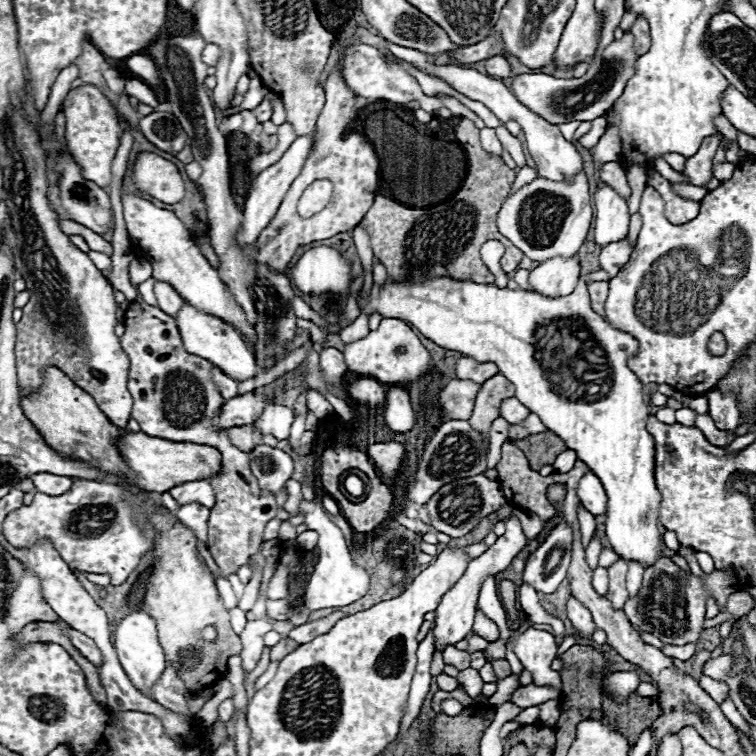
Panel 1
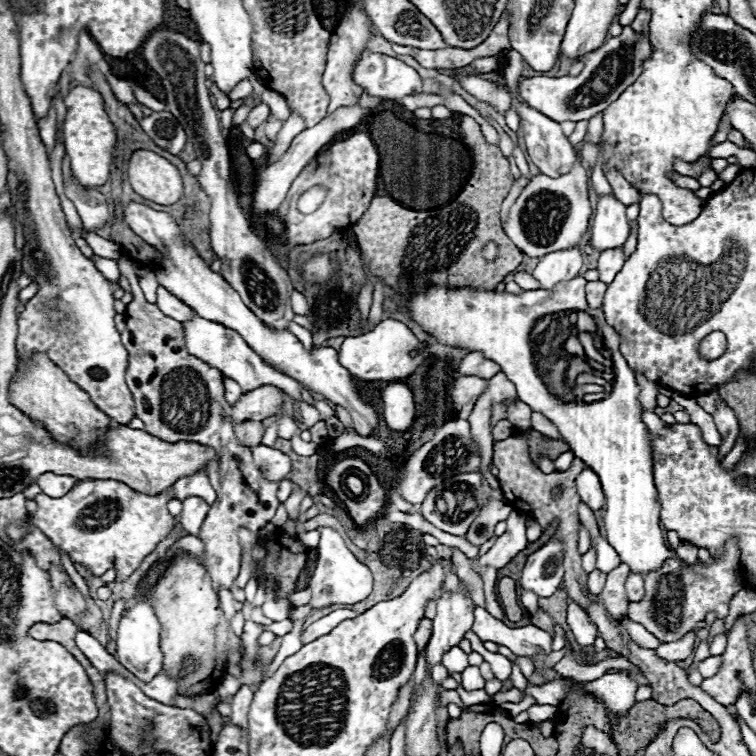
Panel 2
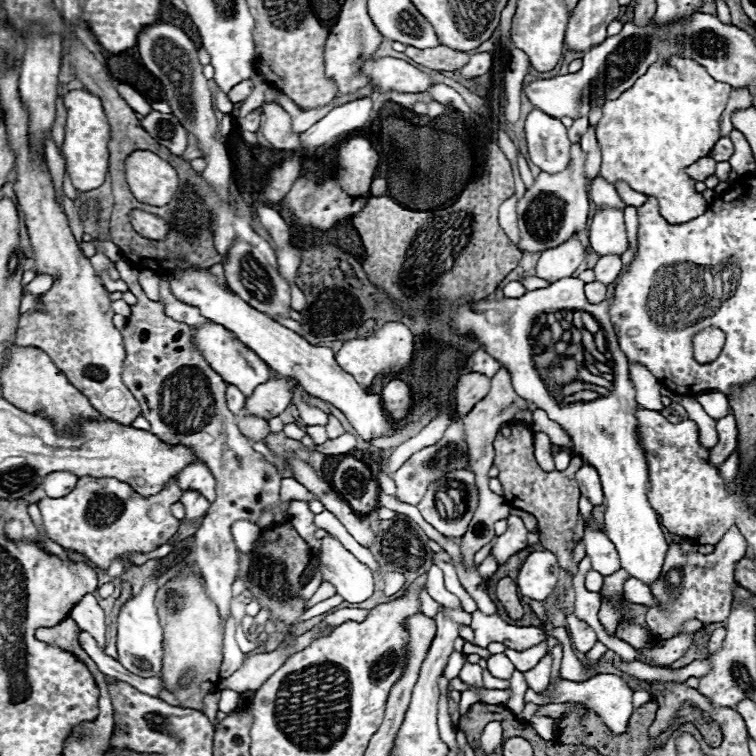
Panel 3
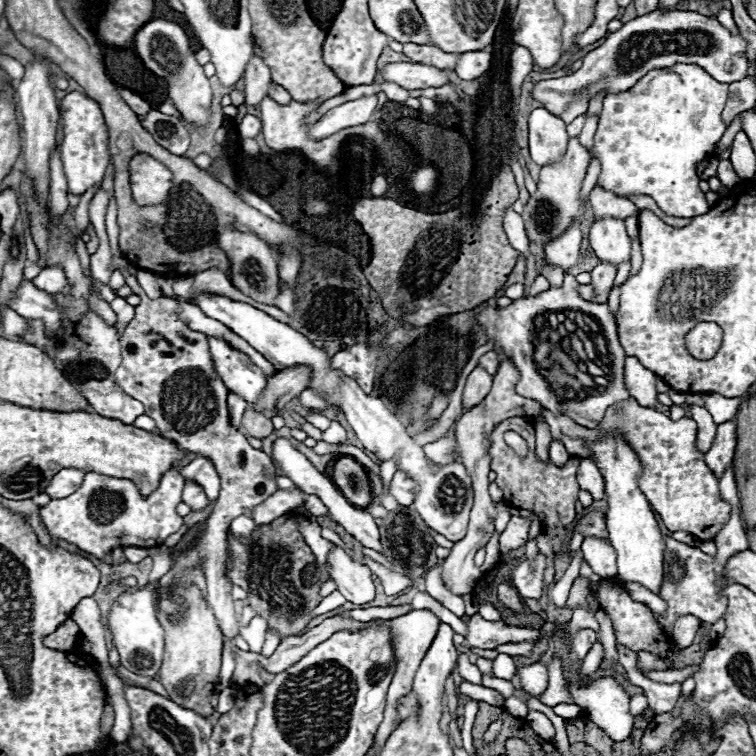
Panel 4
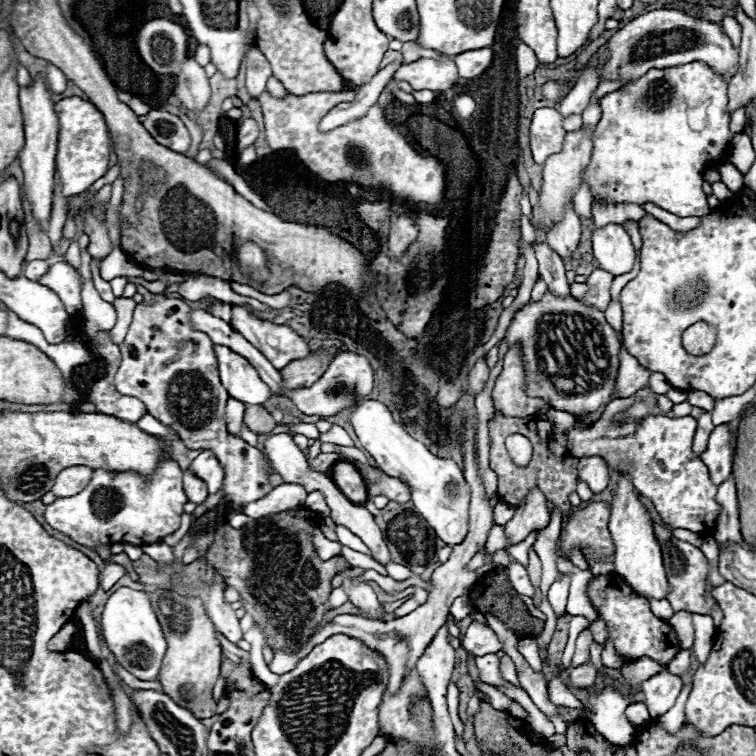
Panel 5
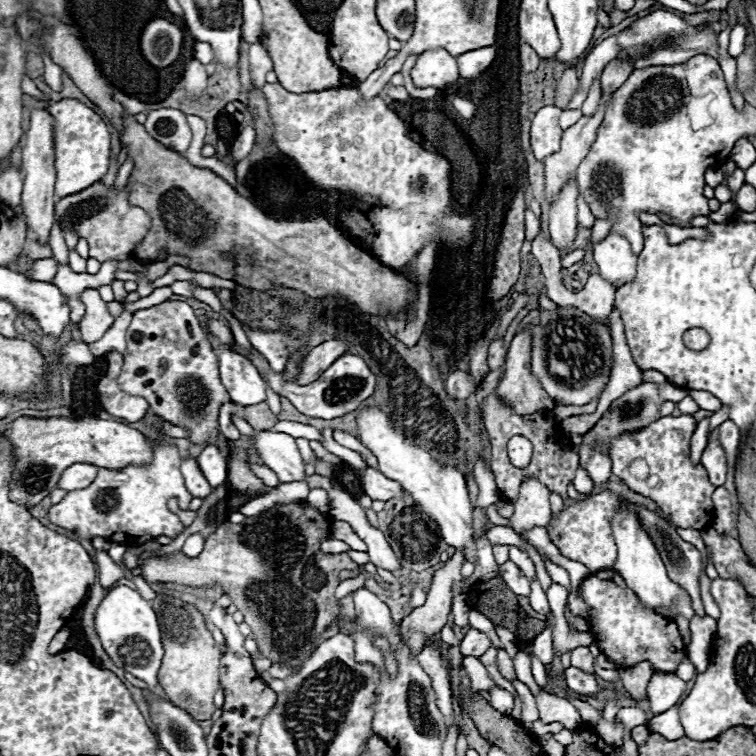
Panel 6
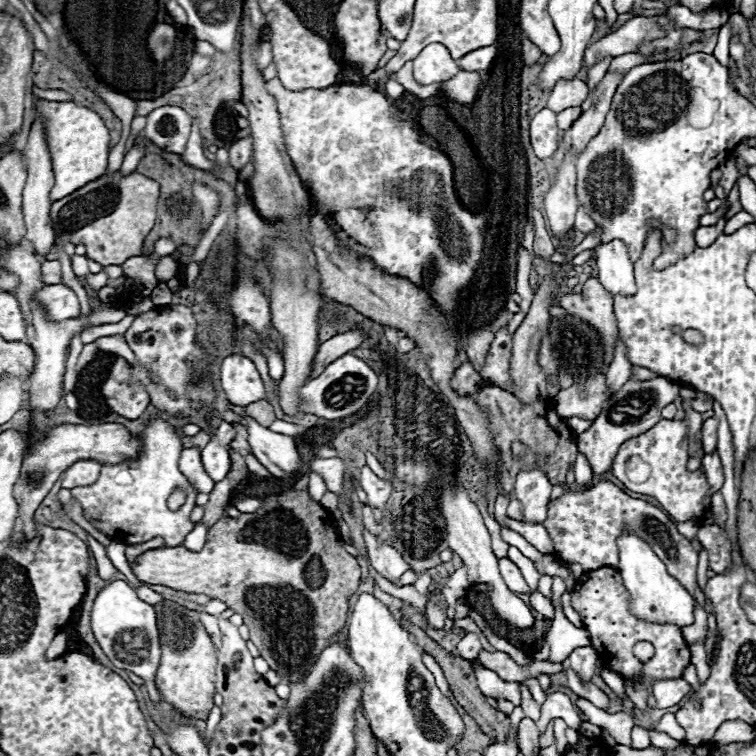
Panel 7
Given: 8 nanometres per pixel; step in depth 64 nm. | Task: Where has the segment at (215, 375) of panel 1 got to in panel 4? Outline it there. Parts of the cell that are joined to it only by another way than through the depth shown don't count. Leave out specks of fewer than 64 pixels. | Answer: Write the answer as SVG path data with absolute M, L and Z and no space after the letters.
M230 392L228 394L228 412L229 416L232 416L232 424L235 428L240 428L244 408L246 408L246 400L240 398L238 394Z

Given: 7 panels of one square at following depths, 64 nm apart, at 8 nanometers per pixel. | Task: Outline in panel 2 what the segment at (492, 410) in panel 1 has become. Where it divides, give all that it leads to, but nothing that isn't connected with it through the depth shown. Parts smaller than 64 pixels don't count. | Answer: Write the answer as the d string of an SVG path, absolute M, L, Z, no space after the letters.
M498 372L496 376L492 376L492 380L488 380L484 394L478 398L474 412L468 418L472 438L476 440L476 444L480 448L480 458L482 458L480 472L482 474L488 470L488 464L492 460L492 444L494 444L492 428L498 420L506 418L508 400L510 402L516 400L516 388L502 372Z

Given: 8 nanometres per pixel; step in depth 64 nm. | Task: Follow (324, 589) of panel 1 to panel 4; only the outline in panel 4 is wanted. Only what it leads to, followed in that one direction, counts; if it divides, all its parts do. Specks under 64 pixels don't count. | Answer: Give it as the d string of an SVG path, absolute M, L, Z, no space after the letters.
M332 546L328 552L330 580L338 584L338 590L352 604L368 604L374 600L374 582L370 568L354 562L340 546Z

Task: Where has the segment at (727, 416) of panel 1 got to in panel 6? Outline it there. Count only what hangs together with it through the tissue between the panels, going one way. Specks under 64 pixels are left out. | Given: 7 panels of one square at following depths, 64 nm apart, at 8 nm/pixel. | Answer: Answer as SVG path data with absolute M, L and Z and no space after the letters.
M718 428L712 430L710 434L710 442L708 442L708 448L704 450L702 454L702 464L706 466L708 470L708 476L710 476L710 482L714 486L722 486L724 480L726 480L726 472L728 472L728 464L726 464L726 452L724 448L720 446L720 440L718 440Z

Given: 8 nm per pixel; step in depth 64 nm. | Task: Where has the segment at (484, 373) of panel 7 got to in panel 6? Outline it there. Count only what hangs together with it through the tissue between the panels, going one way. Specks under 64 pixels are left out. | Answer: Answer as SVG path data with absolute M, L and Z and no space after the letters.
M494 340L490 344L490 350L488 350L488 366L490 366L490 370L504 368L504 356L506 356L506 350L502 346L502 340Z

